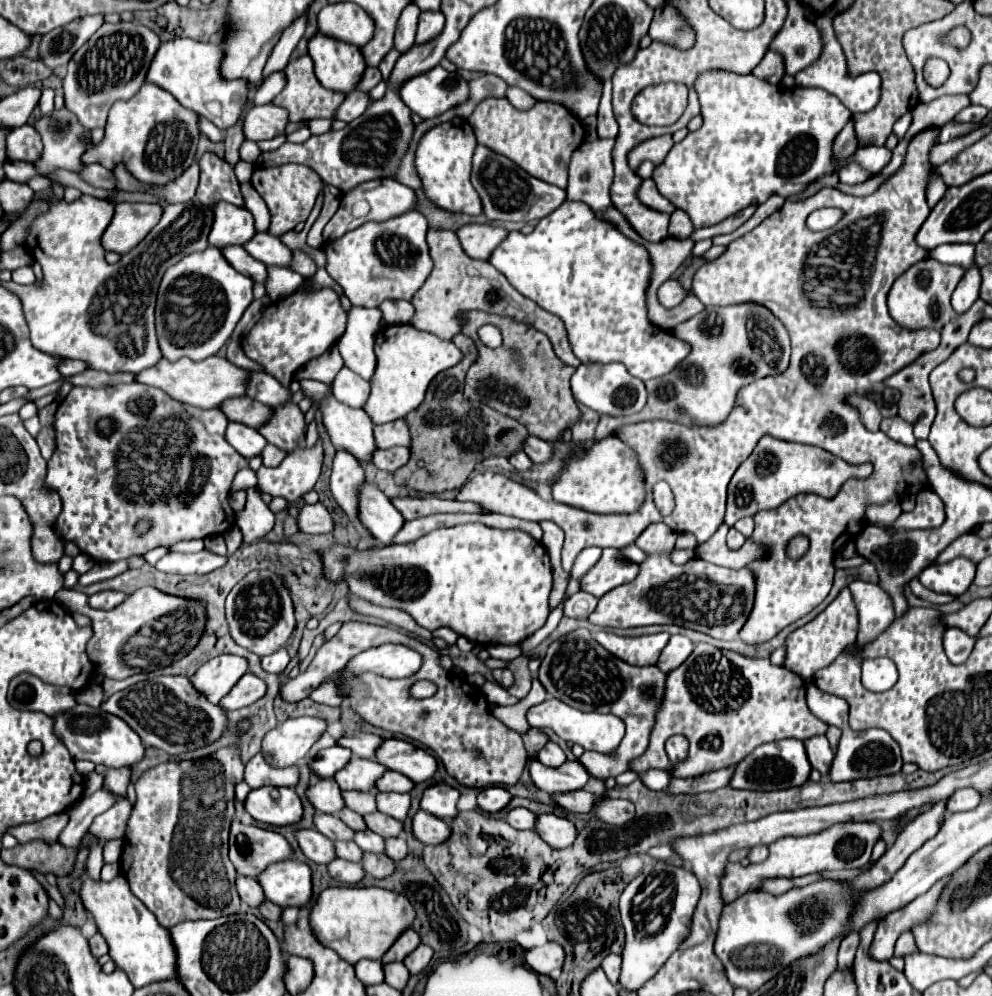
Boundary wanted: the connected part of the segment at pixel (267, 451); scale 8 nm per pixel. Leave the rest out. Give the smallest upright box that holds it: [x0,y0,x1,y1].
[262,445,286,467]

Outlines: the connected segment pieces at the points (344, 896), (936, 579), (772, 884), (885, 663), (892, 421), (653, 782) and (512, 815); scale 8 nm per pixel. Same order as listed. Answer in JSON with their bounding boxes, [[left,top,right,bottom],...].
[[310,887,416,965],[920,561,976,595],[760,879,794,893],[861,657,896,691],[880,417,916,445],[642,769,674,791],[506,807,538,829]]

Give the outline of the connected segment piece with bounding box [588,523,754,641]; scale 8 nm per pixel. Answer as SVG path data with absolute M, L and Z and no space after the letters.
M652 523L644 529L644 533L636 539L636 545L640 549L644 549L648 553L648 559L644 563L640 563L640 573L632 583L620 585L612 591L608 591L606 595L602 595L598 599L598 607L594 609L594 613L588 617L590 623L600 625L600 627L640 627L640 625L664 625L664 623L674 623L674 625L682 625L694 631L702 631L708 633L716 639L736 639L738 631L742 629L744 621L748 619L748 613L752 609L752 601L754 601L754 583L752 583L752 573L748 573L748 569L726 569L726 567L718 567L712 563L706 563L702 559L692 559L684 565L674 565L668 559L668 551L674 547L676 543L676 533L666 525L666 523Z

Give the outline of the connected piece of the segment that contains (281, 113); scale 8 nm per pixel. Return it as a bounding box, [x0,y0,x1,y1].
[244,103,288,141]

